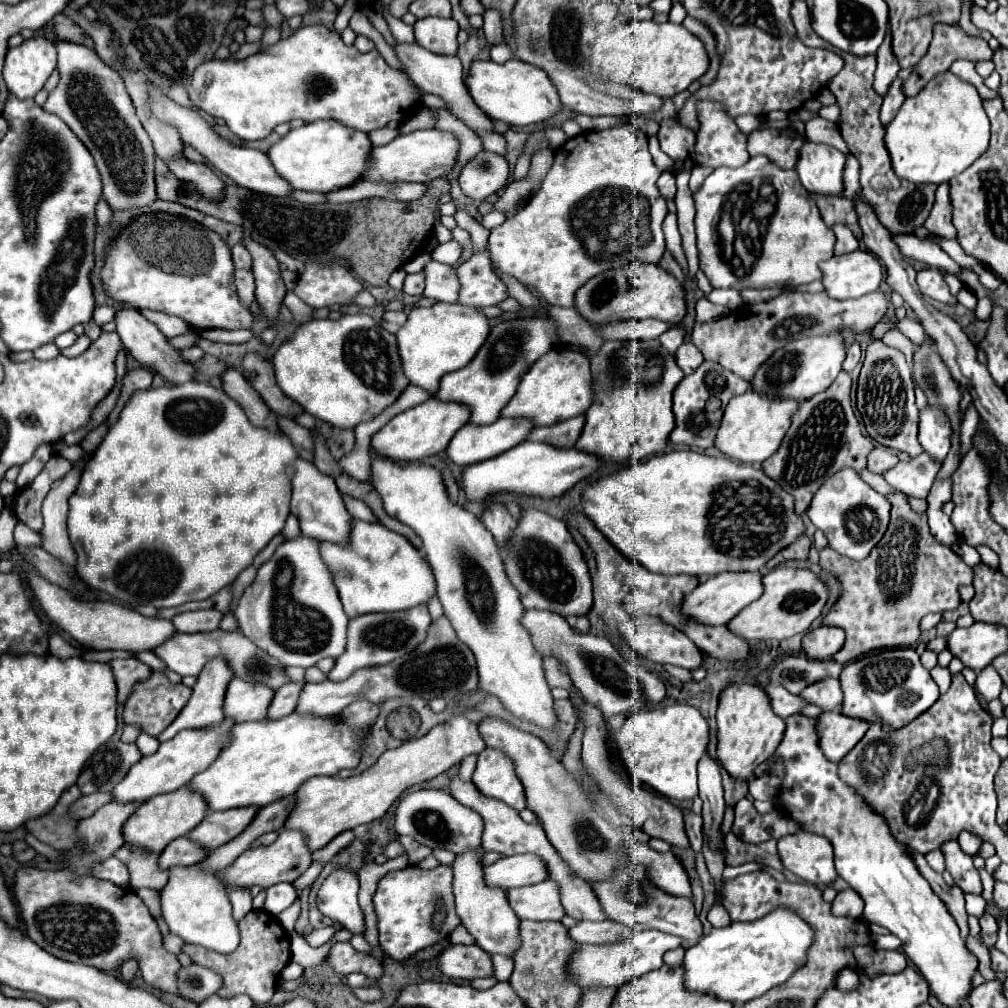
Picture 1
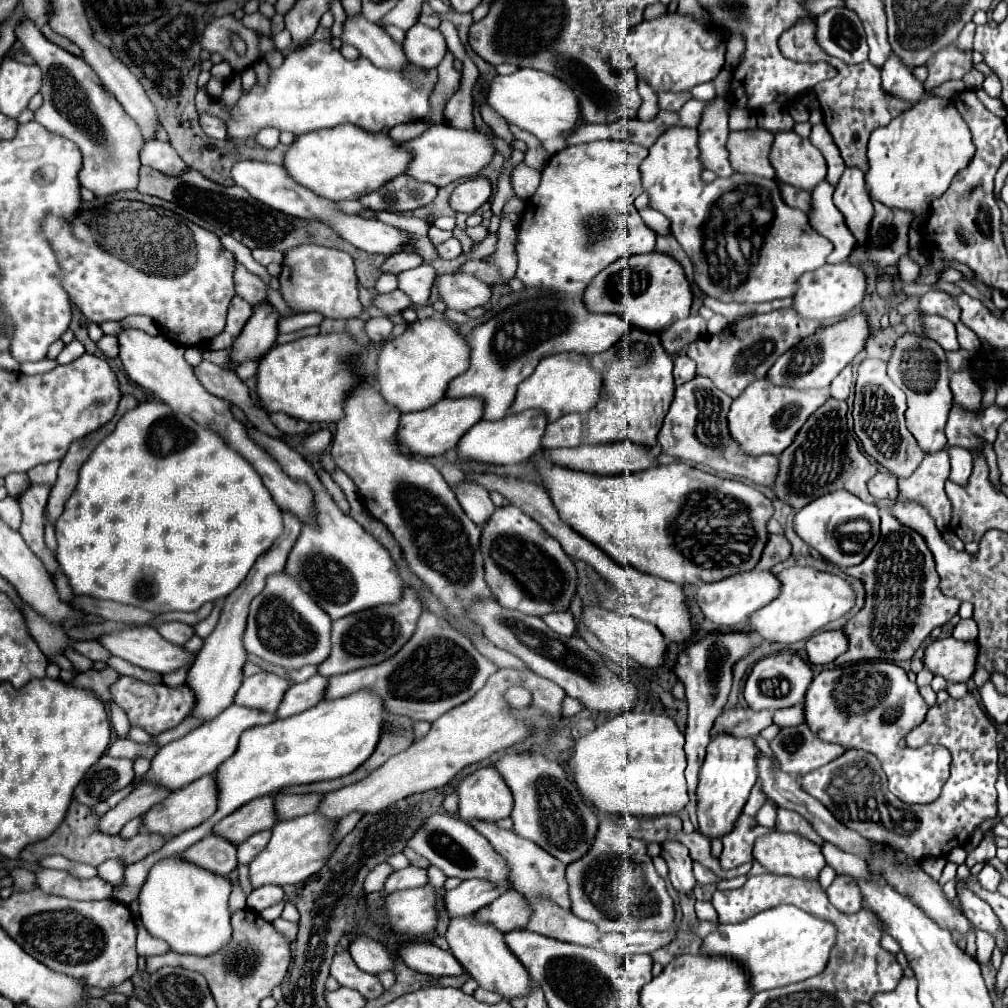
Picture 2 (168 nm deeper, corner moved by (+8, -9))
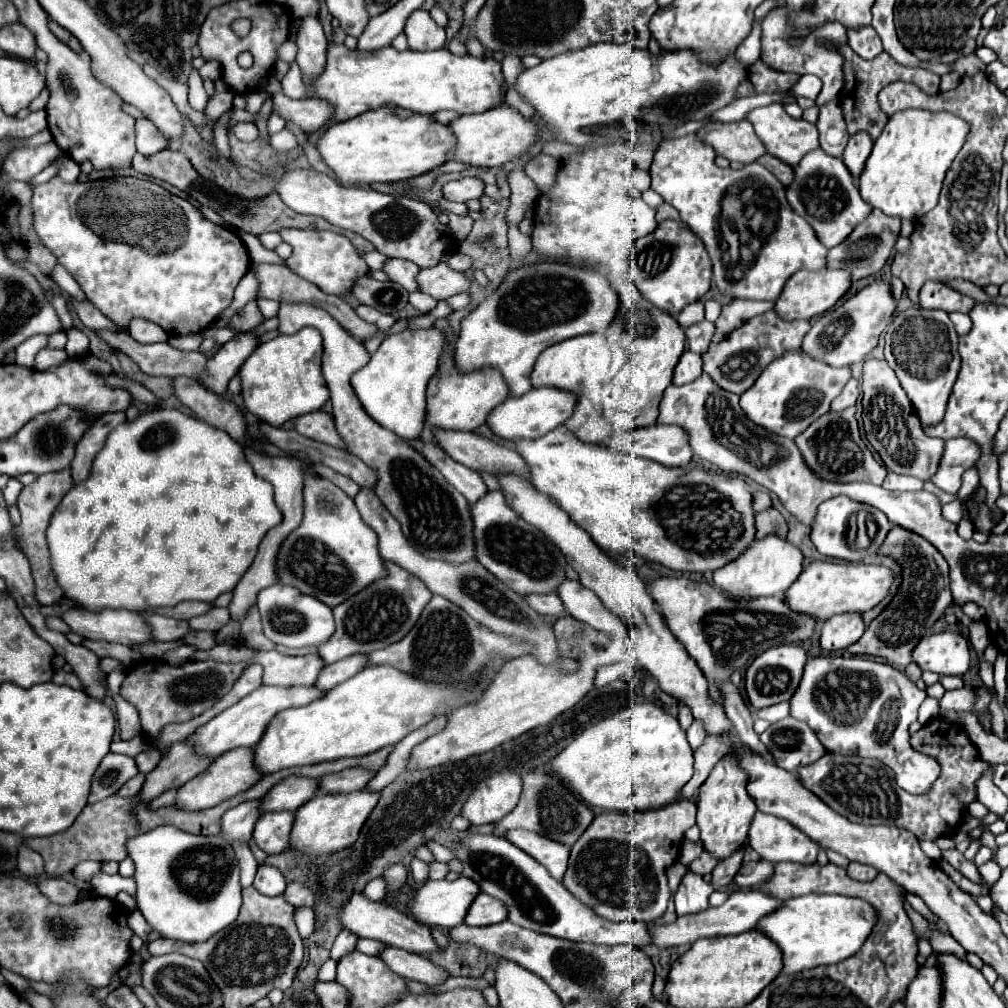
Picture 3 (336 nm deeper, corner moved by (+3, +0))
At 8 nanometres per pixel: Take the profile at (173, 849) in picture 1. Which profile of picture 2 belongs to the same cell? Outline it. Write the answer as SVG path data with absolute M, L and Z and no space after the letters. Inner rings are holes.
M210 833L196 845L188 847L180 857L184 857L208 871L220 873L220 875L228 875L238 865L236 845L220 835L214 835L214 833Z

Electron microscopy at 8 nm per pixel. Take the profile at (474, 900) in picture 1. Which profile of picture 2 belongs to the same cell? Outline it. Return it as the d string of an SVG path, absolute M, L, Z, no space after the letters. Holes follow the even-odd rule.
M474 915L458 917L450 921L446 939L450 943L452 955L464 967L464 971L468 971L478 981L482 989L500 993L504 1001L526 997L532 991L528 971L524 969L524 965L516 963L516 957L512 957L512 953L508 953L502 933L498 929L492 929L492 925L478 925L478 921L474 921Z

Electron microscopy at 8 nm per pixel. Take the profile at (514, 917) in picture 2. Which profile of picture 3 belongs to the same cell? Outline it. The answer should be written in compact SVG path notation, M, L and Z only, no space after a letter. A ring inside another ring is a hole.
M481 892L475 902L471 904L467 916L465 916L465 924L467 926L489 926L489 924L497 924L507 920L507 908L505 904L501 904L501 900Z

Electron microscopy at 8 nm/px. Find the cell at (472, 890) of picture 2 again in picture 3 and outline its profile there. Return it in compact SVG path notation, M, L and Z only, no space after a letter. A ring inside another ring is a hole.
M459 876L457 880L435 880L419 888L415 904L411 906L413 916L427 926L455 928L463 924L469 904L477 898L481 890L473 880Z

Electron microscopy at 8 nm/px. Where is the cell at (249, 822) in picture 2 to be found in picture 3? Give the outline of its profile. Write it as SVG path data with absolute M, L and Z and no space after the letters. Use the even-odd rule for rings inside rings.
M289 776L275 784L259 802L259 814L265 812L295 812L301 804L311 800L317 794L317 780Z

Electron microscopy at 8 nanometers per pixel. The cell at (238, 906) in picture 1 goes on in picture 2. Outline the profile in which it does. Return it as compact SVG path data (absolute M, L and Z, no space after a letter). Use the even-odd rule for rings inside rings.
M232 879L232 895L230 895L230 911L246 907L246 893L242 891L238 879Z

